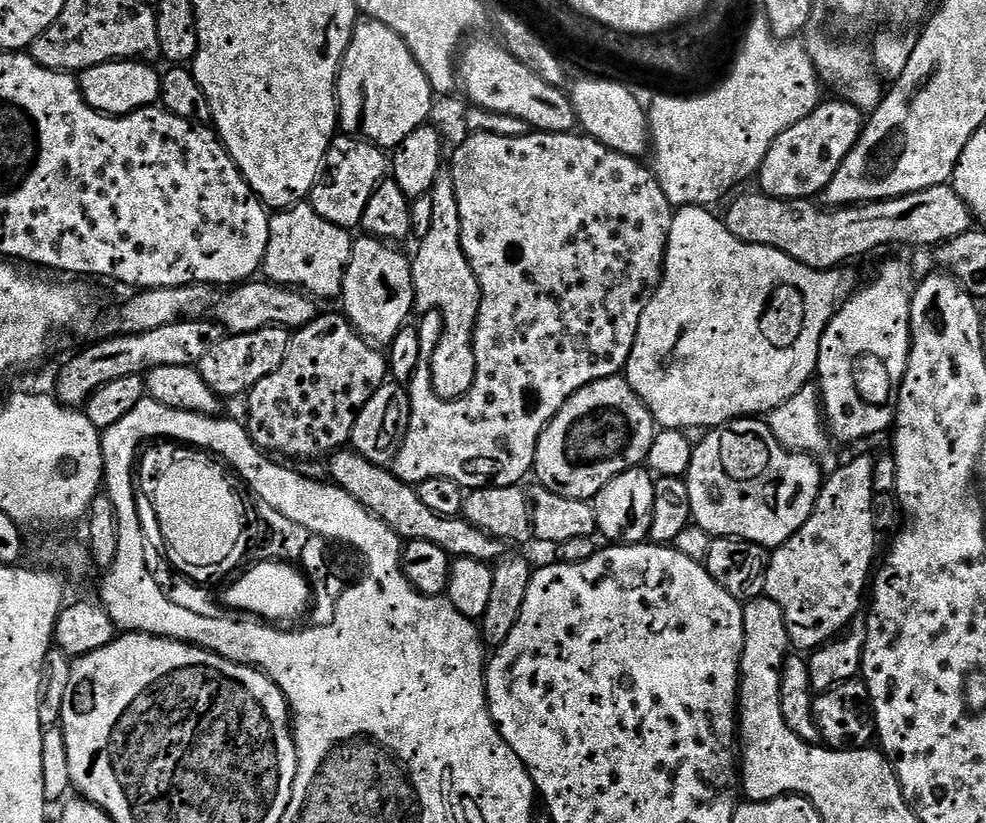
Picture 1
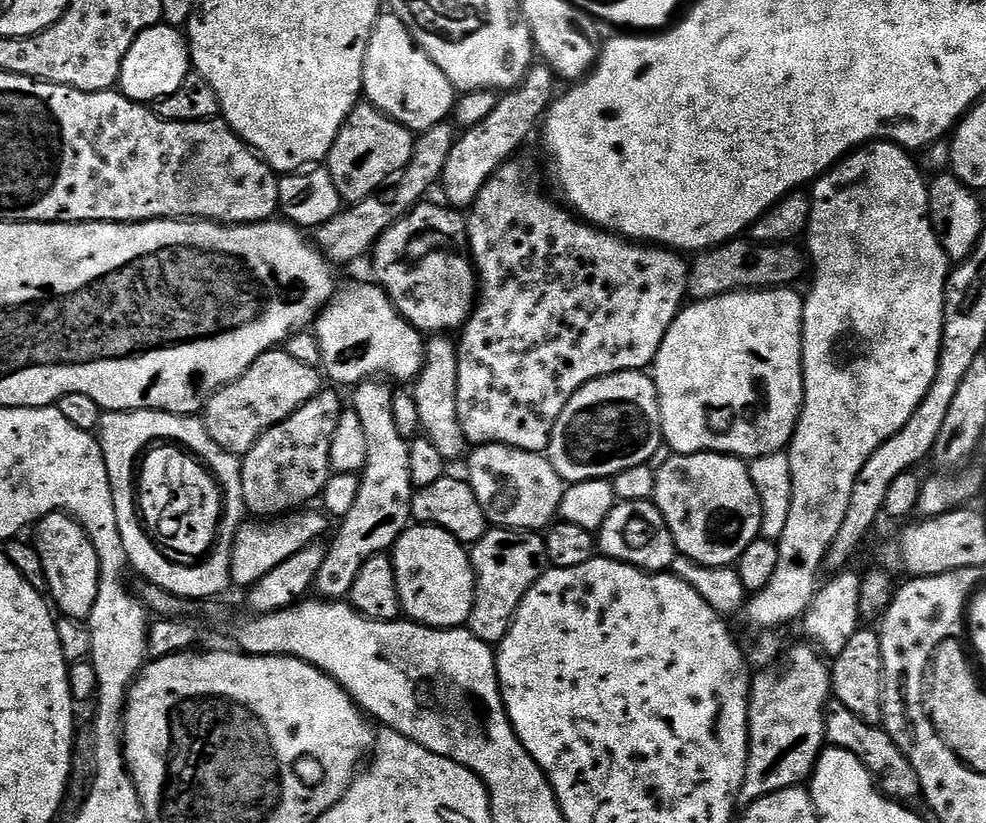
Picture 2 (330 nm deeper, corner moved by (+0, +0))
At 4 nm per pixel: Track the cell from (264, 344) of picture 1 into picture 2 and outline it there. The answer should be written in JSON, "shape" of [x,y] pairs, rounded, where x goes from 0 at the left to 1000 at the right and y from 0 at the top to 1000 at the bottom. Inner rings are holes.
{"shape":[[[277,425],[266,430],[237,464],[225,469],[207,495],[205,509],[213,532],[233,552],[244,557],[262,537],[270,522],[282,518],[302,493],[310,493],[327,474],[327,452],[324,446],[302,440],[290,425]]]}

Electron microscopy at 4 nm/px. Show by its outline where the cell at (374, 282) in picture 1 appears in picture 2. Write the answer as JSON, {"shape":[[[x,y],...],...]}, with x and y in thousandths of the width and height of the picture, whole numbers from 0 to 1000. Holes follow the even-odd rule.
{"shape":[[[380,461],[369,463],[360,468],[355,486],[356,499],[363,503],[371,527],[371,566],[364,575],[365,594],[363,610],[355,615],[355,625],[351,625],[344,633],[345,648],[336,652],[337,661],[332,662],[333,672],[327,683],[327,693],[323,693],[318,714],[326,725],[335,729],[349,729],[356,721],[359,702],[363,702],[363,693],[375,678],[392,672],[401,662],[405,651],[416,640],[418,632],[418,599],[420,597],[416,586],[416,552],[415,536],[404,527],[404,518],[400,518],[400,493],[398,492],[399,473],[392,465],[382,464]]]}

